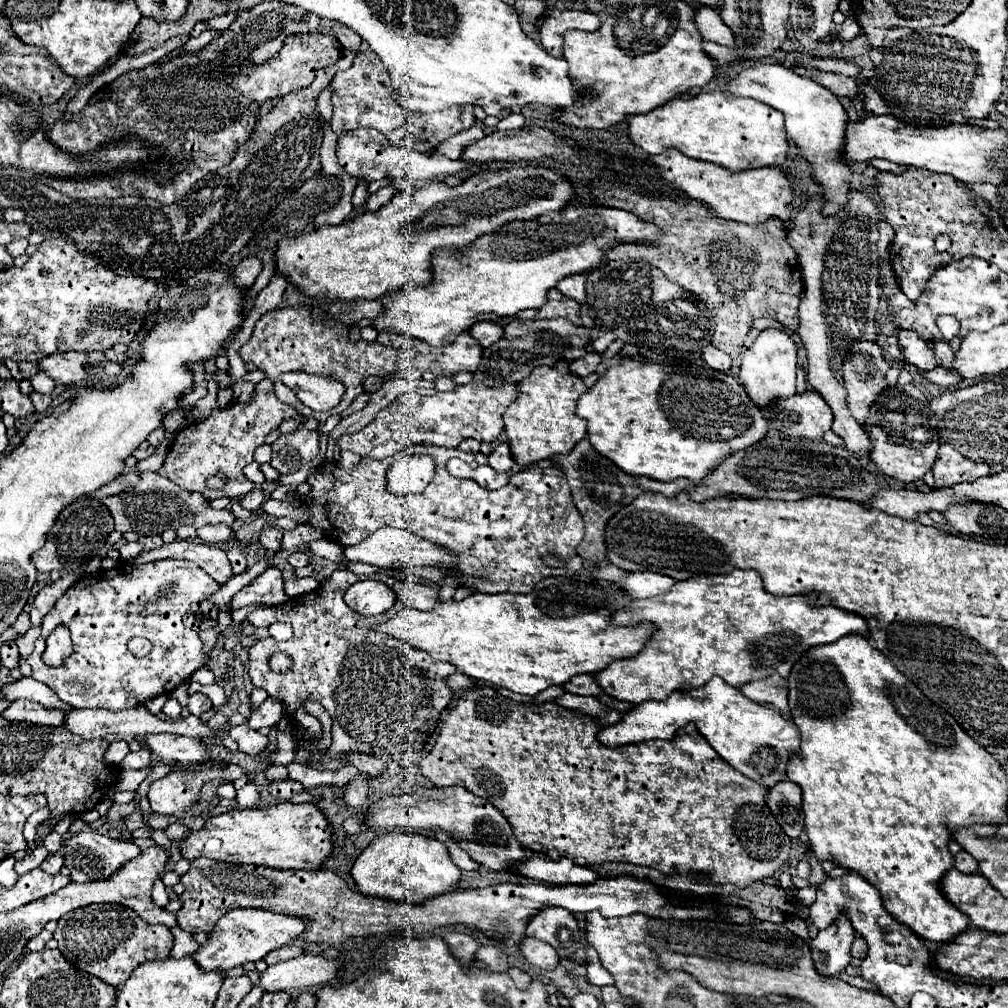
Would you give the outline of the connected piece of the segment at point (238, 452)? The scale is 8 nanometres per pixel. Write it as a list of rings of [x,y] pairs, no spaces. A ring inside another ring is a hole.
[[[270,378],[256,384],[256,394],[250,404],[230,404],[224,410],[212,412],[202,422],[190,422],[186,428],[182,428],[172,448],[158,470],[158,474],[168,476],[172,482],[180,484],[182,488],[192,488],[202,492],[208,500],[230,496],[230,498],[242,498],[250,490],[254,490],[254,482],[250,482],[242,468],[254,460],[254,450],[264,444],[266,434],[270,434],[274,428],[280,426],[282,420],[298,416],[298,410],[280,402],[274,394],[274,382]],[[214,474],[224,474],[226,486],[222,490],[210,490],[206,486],[206,480]]]

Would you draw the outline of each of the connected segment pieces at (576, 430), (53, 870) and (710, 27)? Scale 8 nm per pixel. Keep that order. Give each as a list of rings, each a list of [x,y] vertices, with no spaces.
[[[558,364],[556,368],[534,368],[528,378],[520,382],[520,396],[516,402],[508,406],[504,412],[504,430],[508,436],[508,446],[512,450],[512,458],[518,466],[532,466],[540,460],[552,458],[554,454],[568,454],[582,438],[586,438],[586,420],[574,414],[576,400],[588,390],[582,378],[576,378],[568,372],[568,364]]]
[[[50,854],[50,856],[40,864],[40,868],[42,868],[44,872],[48,872],[48,874],[58,874],[62,866],[64,866],[64,860],[62,860],[62,856],[58,856],[58,854]]]
[[[704,6],[704,8],[698,8],[694,16],[696,16],[696,28],[704,40],[712,40],[722,46],[732,46],[732,30],[724,26],[716,10]]]

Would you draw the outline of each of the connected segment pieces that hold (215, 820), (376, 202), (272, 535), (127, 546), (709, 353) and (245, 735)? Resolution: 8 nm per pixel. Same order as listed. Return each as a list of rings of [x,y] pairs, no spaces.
[[[282,802],[268,808],[234,808],[226,814],[212,816],[204,822],[204,828],[190,830],[178,848],[182,858],[186,858],[188,862],[204,856],[232,864],[316,870],[332,852],[330,838],[330,826],[314,804]]]
[[[386,184],[386,186],[378,188],[378,190],[376,190],[368,200],[366,200],[368,212],[374,212],[374,210],[378,210],[378,208],[386,206],[386,204],[392,200],[392,196],[394,196],[396,192],[398,192],[398,190],[396,190],[392,184]]]
[[[262,530],[260,532],[260,544],[266,550],[268,558],[274,558],[276,552],[282,550],[282,532],[280,530]]]
[[[124,542],[120,544],[118,552],[120,552],[120,562],[130,562],[142,552],[142,546],[138,542]]]
[[[708,344],[704,348],[704,360],[712,370],[720,370],[720,372],[728,372],[732,366],[732,360],[726,352],[720,352],[718,348],[714,348],[712,344]]]
[[[248,724],[232,726],[230,736],[238,742],[238,750],[248,754],[248,756],[260,756],[262,752],[266,752],[266,748],[270,744],[270,740],[266,736],[252,730]]]

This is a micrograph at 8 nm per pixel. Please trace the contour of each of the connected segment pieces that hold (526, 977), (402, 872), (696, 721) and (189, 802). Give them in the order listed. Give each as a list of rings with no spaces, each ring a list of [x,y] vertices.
[[[512,968],[512,970],[508,970],[508,974],[512,976],[512,980],[514,980],[514,984],[516,984],[516,988],[518,988],[518,990],[526,990],[526,988],[530,986],[530,982],[532,982],[530,974],[526,974],[526,972],[518,970],[518,968]]]
[[[384,834],[376,838],[354,862],[350,870],[356,892],[362,896],[384,898],[390,902],[402,902],[418,906],[428,898],[450,892],[450,888],[460,880],[460,868],[454,866],[450,854],[442,842],[436,838],[426,838],[420,834]]]
[[[720,676],[710,678],[700,688],[676,690],[664,702],[642,702],[626,712],[620,722],[602,728],[596,738],[608,748],[656,738],[672,740],[674,732],[690,722],[732,768],[766,788],[786,780],[790,754],[800,746],[800,732],[794,722],[784,720],[772,706],[760,706],[748,700],[738,688],[726,684]]]
[[[234,764],[224,770],[178,768],[178,770],[172,770],[170,774],[166,774],[164,778],[150,784],[148,802],[150,802],[150,808],[158,814],[180,816],[180,814],[188,812],[200,800],[200,790],[208,780],[226,778],[232,782],[242,776],[246,776],[246,770],[240,766],[234,766]]]

